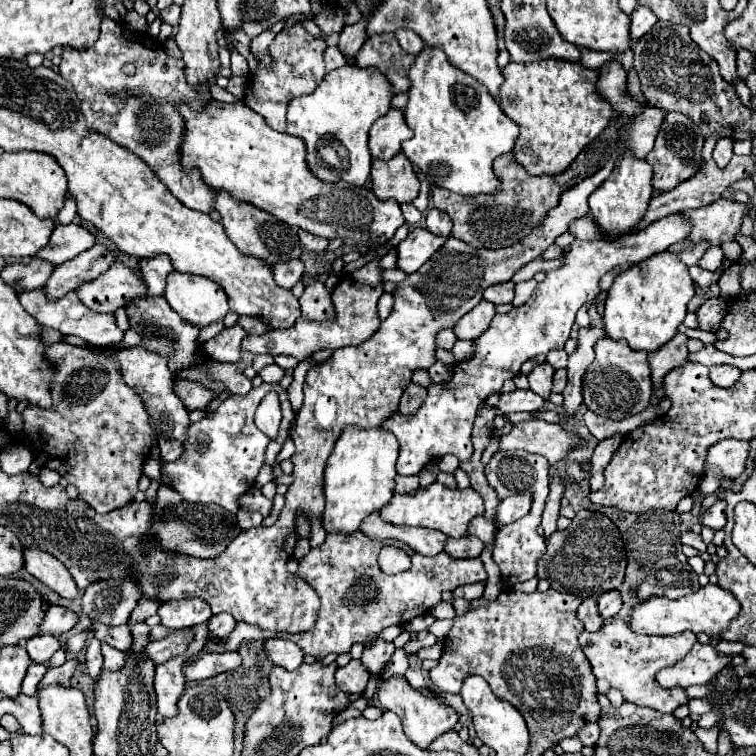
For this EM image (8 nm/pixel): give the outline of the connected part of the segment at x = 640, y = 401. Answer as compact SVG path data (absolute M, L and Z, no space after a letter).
M610 337L600 339L594 345L596 359L590 363L582 379L584 405L596 415L620 421L644 411L652 395L652 379L646 351L634 351L624 341L614 341Z

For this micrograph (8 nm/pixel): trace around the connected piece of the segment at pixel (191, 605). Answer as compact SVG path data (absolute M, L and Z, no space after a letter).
M178 599L172 603L162 603L158 607L158 615L164 627L184 629L198 623L206 623L212 617L212 611L210 605L202 599Z

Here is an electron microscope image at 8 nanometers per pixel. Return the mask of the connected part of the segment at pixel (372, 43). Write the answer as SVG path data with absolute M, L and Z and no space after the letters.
M380 33L374 37L368 37L364 47L356 55L358 67L380 67L384 75L388 75L392 83L392 91L408 91L410 77L408 69L412 67L414 57L406 53L394 33Z

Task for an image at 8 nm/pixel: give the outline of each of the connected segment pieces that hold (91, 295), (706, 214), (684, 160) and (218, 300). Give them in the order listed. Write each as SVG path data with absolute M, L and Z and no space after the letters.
M114 263L108 273L92 283L80 285L76 293L86 307L98 313L114 313L134 299L148 297L148 287L136 269L130 269L124 263Z
M718 199L712 205L688 209L682 213L682 217L692 223L688 237L694 243L706 241L708 247L718 247L726 241L736 239L746 211L747 206L744 203Z
M664 111L664 121L656 135L654 149L646 155L646 161L654 167L654 179L652 179L654 189L670 191L672 187L676 187L676 183L690 179L700 167L702 145L704 145L704 137L700 135L696 123L692 123L686 115L678 111Z
M178 271L168 275L164 299L186 323L200 329L222 321L230 309L228 295L212 279Z

